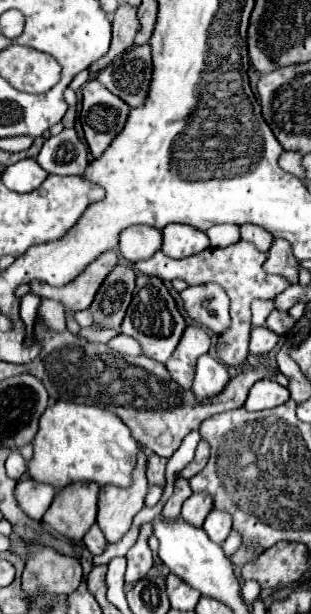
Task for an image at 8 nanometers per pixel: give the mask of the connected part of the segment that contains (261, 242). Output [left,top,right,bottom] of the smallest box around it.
[239,224,273,252]

